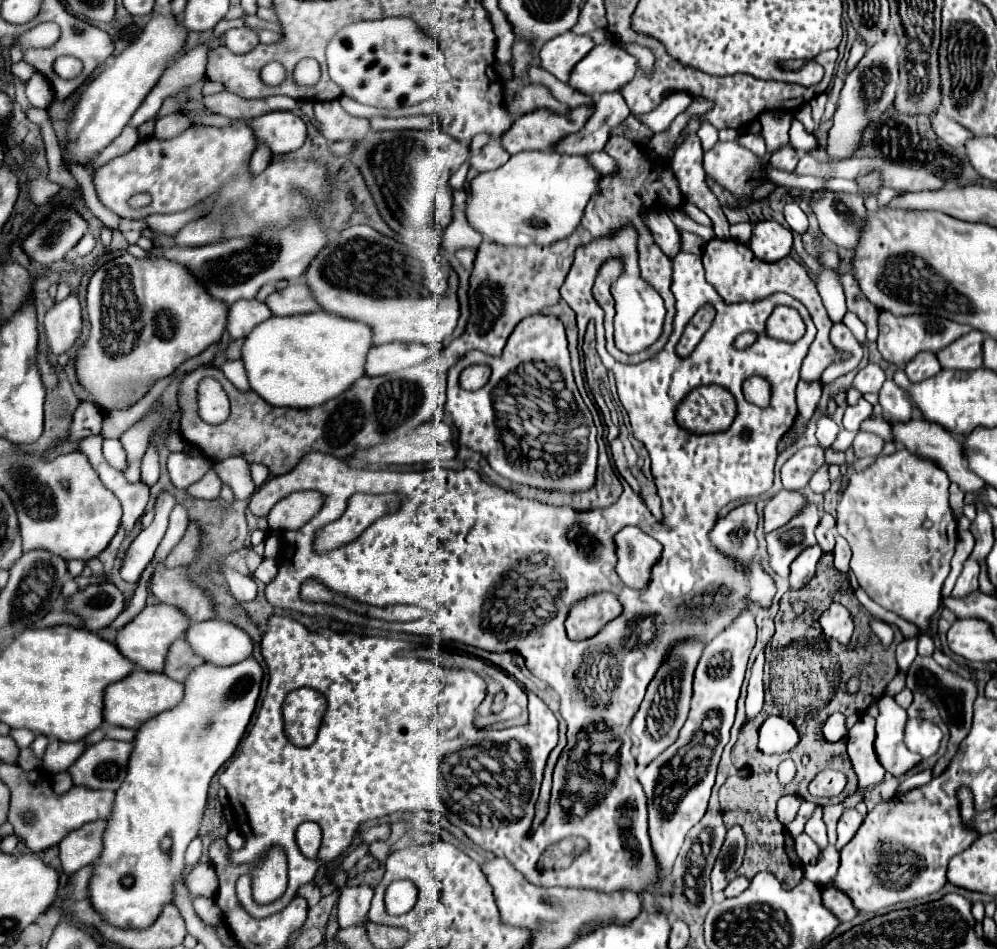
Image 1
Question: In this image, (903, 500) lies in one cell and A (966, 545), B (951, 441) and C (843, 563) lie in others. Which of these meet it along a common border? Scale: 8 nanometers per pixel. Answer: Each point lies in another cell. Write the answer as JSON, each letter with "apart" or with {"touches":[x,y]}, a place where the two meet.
{"A":{"touches":[950,563]},"B":{"touches":[927,457]},"C":{"touches":[849,547]}}

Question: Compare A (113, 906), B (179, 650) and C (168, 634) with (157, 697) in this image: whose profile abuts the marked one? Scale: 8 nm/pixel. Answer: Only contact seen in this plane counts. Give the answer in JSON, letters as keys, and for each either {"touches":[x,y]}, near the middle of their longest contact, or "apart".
{"A":{"touches":[165,710]},"B":{"touches":[171,678]},"C":{"touches":[148,671]}}

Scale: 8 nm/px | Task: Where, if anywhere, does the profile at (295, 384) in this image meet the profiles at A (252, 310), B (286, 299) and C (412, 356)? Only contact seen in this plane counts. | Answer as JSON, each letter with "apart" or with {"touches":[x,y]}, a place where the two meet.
{"A":{"touches":[256,326]},"B":{"touches":[282,316]},"C":{"touches":[364,360]}}

